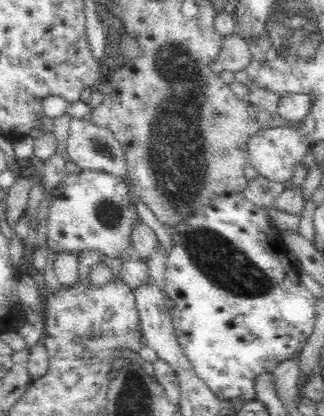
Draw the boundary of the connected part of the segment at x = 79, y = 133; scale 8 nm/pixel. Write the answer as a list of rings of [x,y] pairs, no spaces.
[[[74,118],[69,124],[67,137],[67,152],[72,162],[84,169],[100,169],[115,175],[128,183],[127,161],[122,144],[114,137],[108,128],[101,128],[89,121],[88,118]]]

